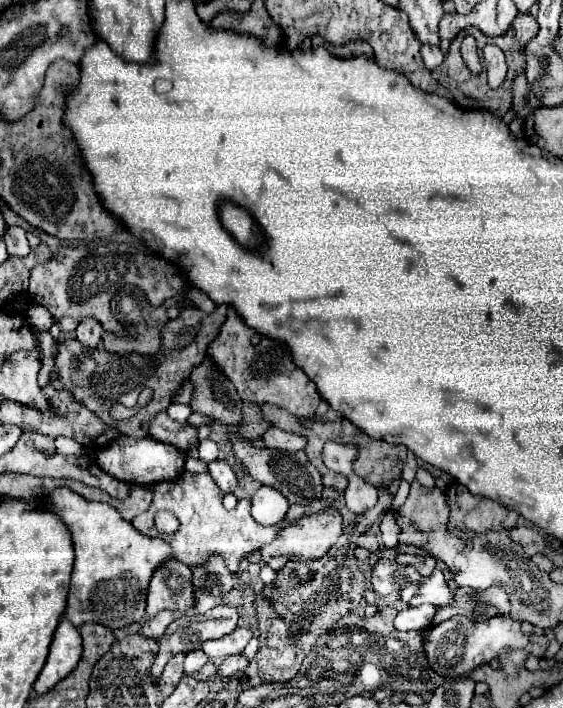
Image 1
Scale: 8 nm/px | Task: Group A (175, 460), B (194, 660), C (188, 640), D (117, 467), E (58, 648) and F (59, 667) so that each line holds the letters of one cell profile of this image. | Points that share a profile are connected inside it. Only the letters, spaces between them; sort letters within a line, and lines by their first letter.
A D
B
C
E F

